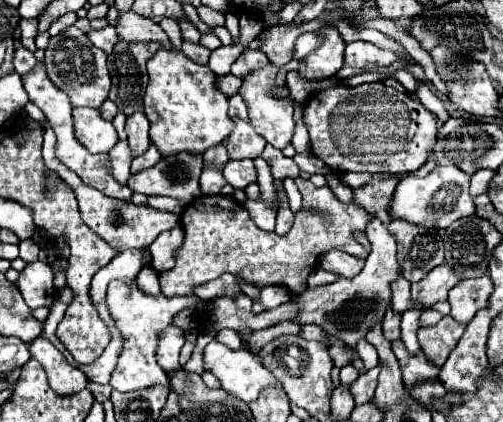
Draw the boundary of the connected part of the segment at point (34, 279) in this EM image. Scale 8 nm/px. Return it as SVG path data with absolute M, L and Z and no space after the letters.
M32 262L28 264L22 272L20 278L16 282L16 286L20 288L26 304L36 310L40 306L50 308L54 302L54 272L46 262Z

